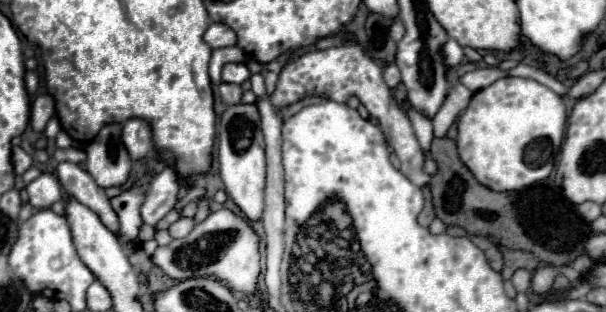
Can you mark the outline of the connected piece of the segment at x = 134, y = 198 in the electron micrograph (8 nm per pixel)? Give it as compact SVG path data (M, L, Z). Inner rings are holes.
M134 186L128 192L122 192L120 196L112 198L112 208L116 210L120 218L120 240L122 242L138 242L138 228L142 224L140 218L140 204L144 200L144 186Z

